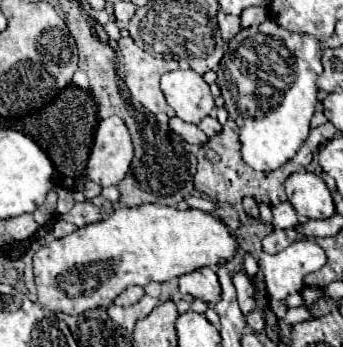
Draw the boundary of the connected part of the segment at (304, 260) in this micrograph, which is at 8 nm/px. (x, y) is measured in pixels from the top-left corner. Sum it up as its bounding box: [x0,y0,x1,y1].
[258,239,326,299]

